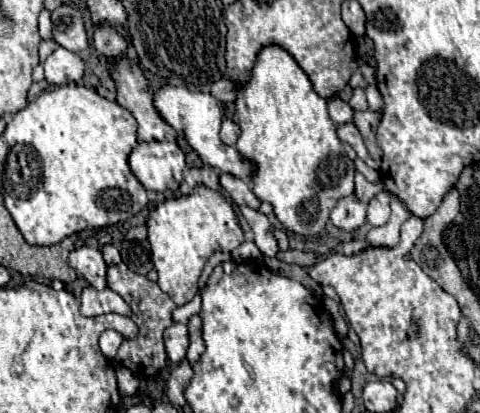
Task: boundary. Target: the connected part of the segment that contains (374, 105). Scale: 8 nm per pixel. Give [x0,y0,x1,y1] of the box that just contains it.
[367,86,383,112]

